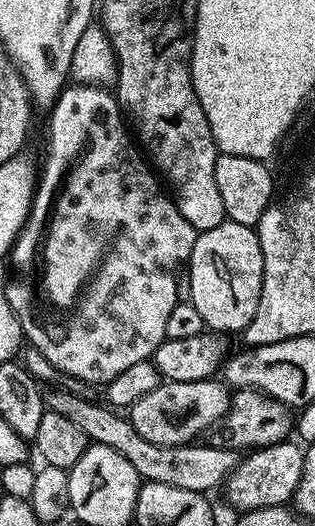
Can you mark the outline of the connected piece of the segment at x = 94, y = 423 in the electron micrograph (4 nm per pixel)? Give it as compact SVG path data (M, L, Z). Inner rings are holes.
M49 393L44 397L49 412L64 415L84 431L87 442L104 447L112 447L112 451L120 451L132 467L136 467L139 478L143 482L155 481L168 483L172 487L184 487L188 491L206 493L223 484L234 472L240 462L240 457L233 449L218 449L213 443L198 445L187 443L185 445L157 445L148 443L144 435L132 427L129 416L115 411L109 404L96 405L92 401L84 401L70 393Z

